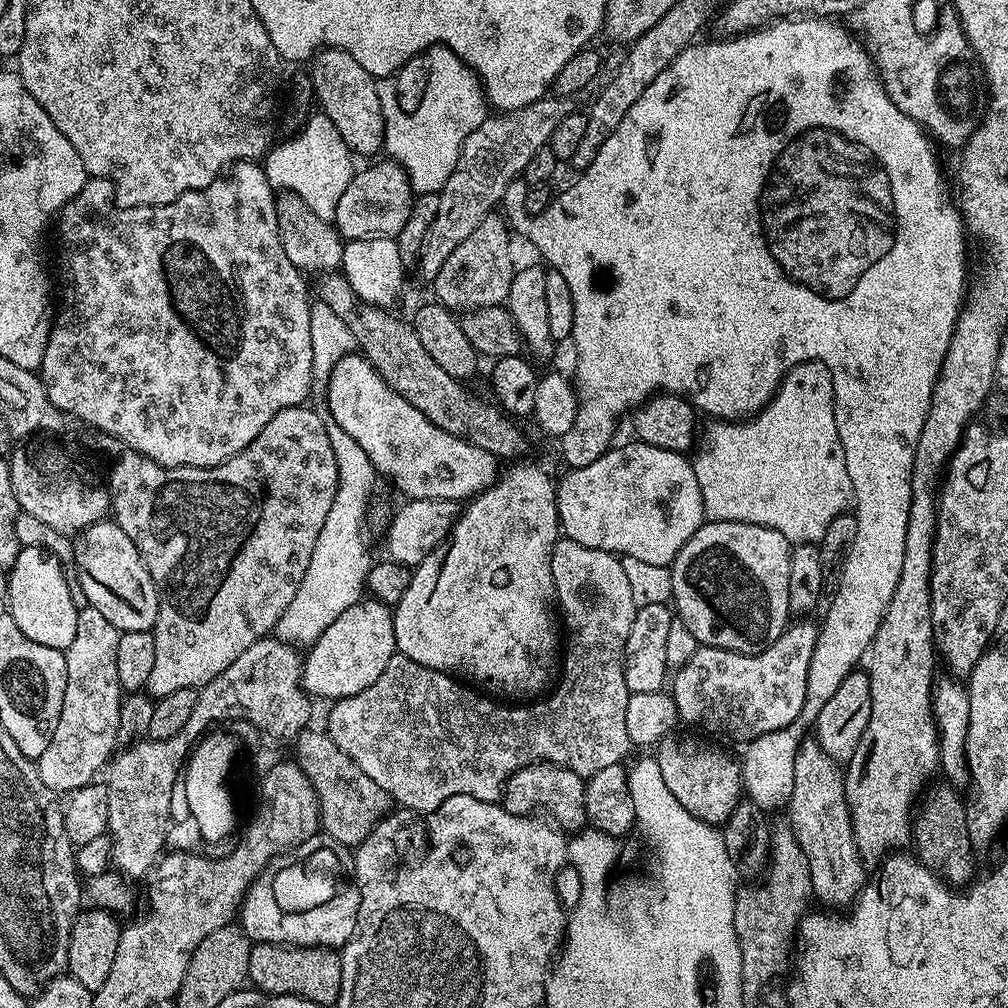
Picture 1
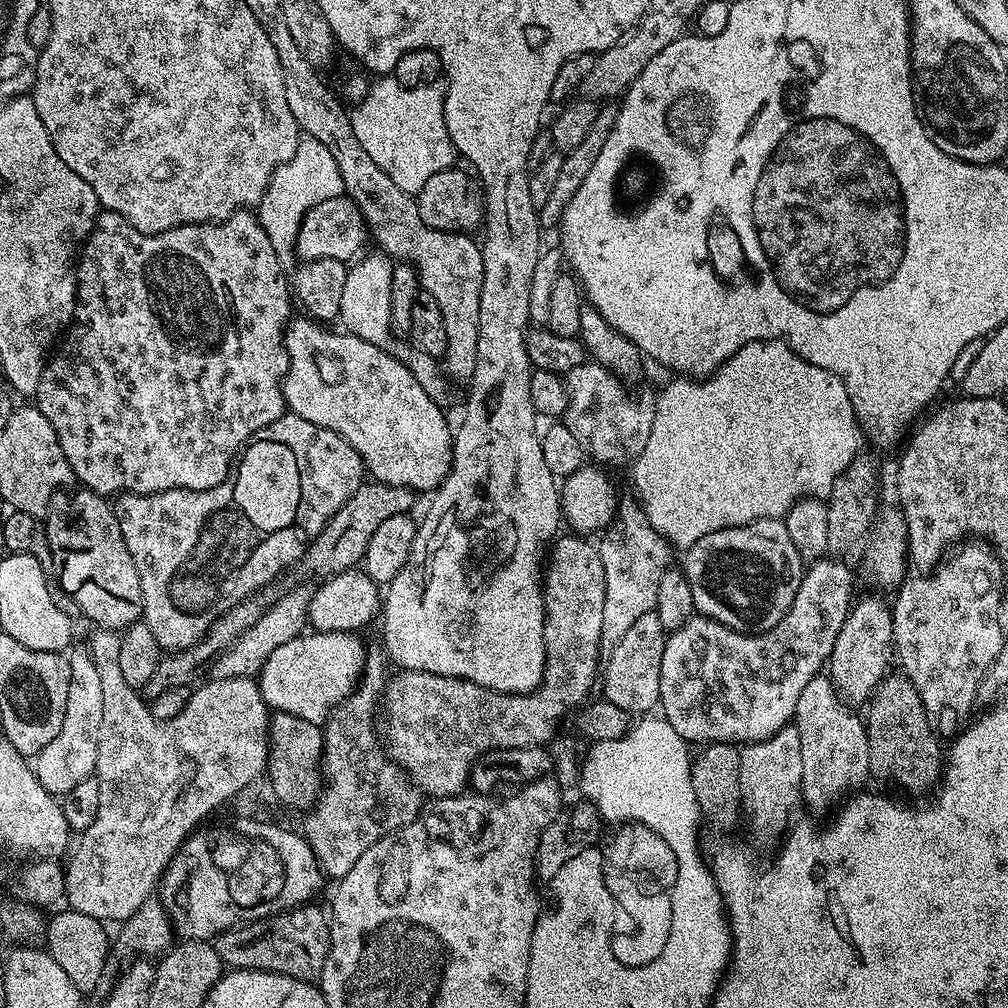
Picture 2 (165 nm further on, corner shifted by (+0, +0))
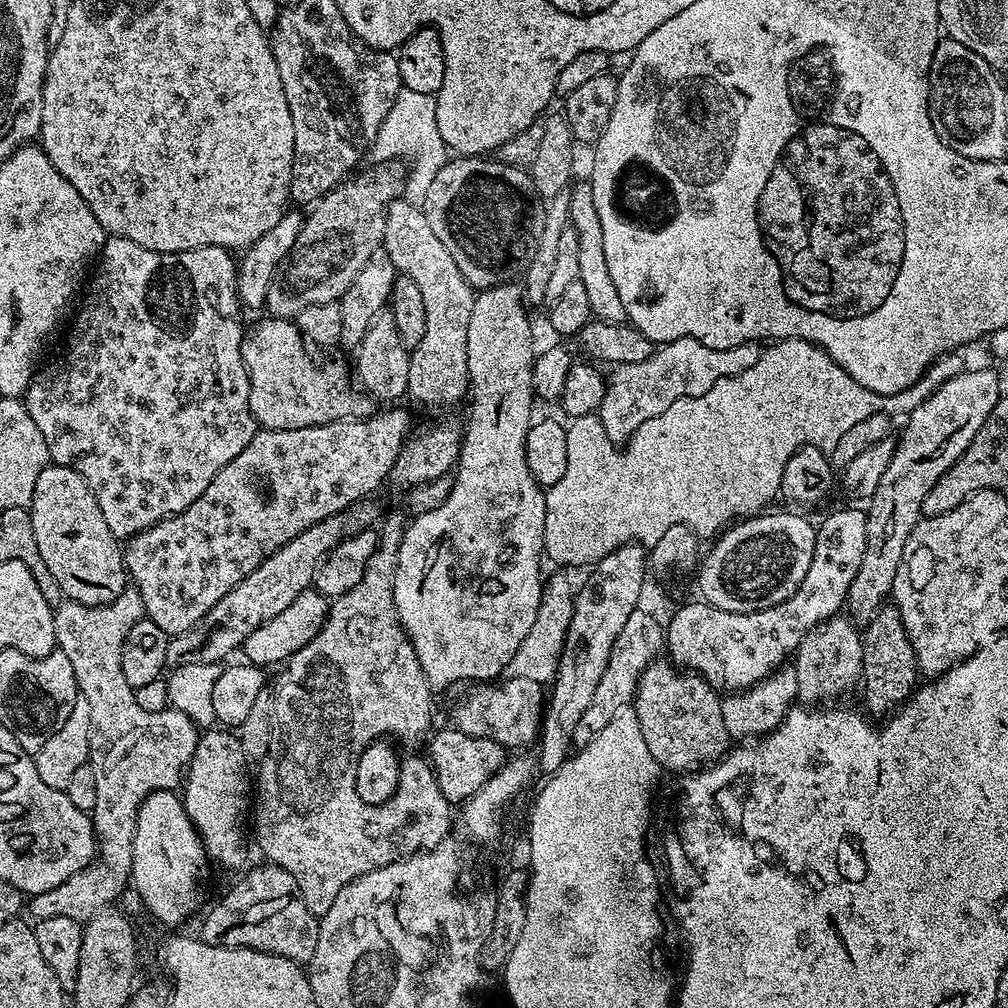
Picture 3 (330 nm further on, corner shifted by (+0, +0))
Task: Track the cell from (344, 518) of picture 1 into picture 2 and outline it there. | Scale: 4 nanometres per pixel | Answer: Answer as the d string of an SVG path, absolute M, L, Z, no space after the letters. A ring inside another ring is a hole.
M311 587L300 588L297 592L288 592L285 596L283 593L266 610L266 614L262 614L262 618L258 618L258 622L254 622L254 626L250 626L250 630L246 630L246 634L242 634L242 638L238 638L238 642L234 642L232 648L217 658L216 663L210 669L211 675L218 680L242 678L243 676L255 677L278 646L285 645L290 639L305 631L312 593Z

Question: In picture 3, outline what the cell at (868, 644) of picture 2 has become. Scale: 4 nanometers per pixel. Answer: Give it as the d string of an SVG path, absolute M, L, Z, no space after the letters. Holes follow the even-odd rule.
M976 368L966 370L950 382L938 386L918 410L914 410L907 416L904 433L896 440L894 458L890 458L890 467L886 469L886 474L882 474L878 482L878 490L866 501L866 554L862 554L862 566L858 566L858 575L854 577L854 582L850 582L848 591L848 603L846 612L857 625L863 626L868 620L874 618L874 614L885 603L886 598L891 597L892 587L894 586L894 574L898 574L898 562L902 562L902 550L906 550L906 538L910 538L910 530L922 518L922 502L930 490L962 458L962 454L974 442L974 434L982 430L986 418L990 418L990 410L1002 395L1000 380L988 368Z

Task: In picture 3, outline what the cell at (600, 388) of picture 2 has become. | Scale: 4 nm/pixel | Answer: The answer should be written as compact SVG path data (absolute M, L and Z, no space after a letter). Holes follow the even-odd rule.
M687 336L659 345L650 354L650 358L646 358L646 362L615 365L611 369L612 376L610 372L607 377L606 394L598 413L606 434L612 439L613 445L623 445L635 434L638 426L642 426L642 422L658 418L658 414L674 406L674 402L687 396L706 394L714 382L748 370L754 362L758 362L761 351L761 345L756 342L746 342L742 346L726 350L714 350L694 337Z

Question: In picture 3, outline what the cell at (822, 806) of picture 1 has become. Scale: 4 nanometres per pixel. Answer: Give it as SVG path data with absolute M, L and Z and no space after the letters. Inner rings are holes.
M837 614L820 624L798 646L794 657L798 697L805 705L824 706L836 702L862 680L861 629L847 615Z

